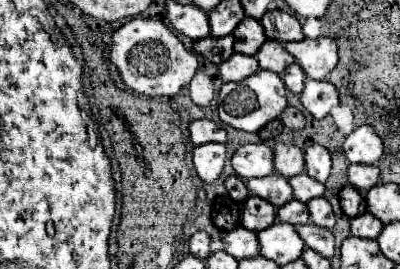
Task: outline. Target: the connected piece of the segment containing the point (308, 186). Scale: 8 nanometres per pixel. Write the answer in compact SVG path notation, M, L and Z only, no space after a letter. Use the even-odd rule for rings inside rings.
M298 174L298 176L288 178L288 184L292 186L292 198L298 202L308 202L308 200L324 194L324 184L320 184L318 180L314 180L306 174Z

